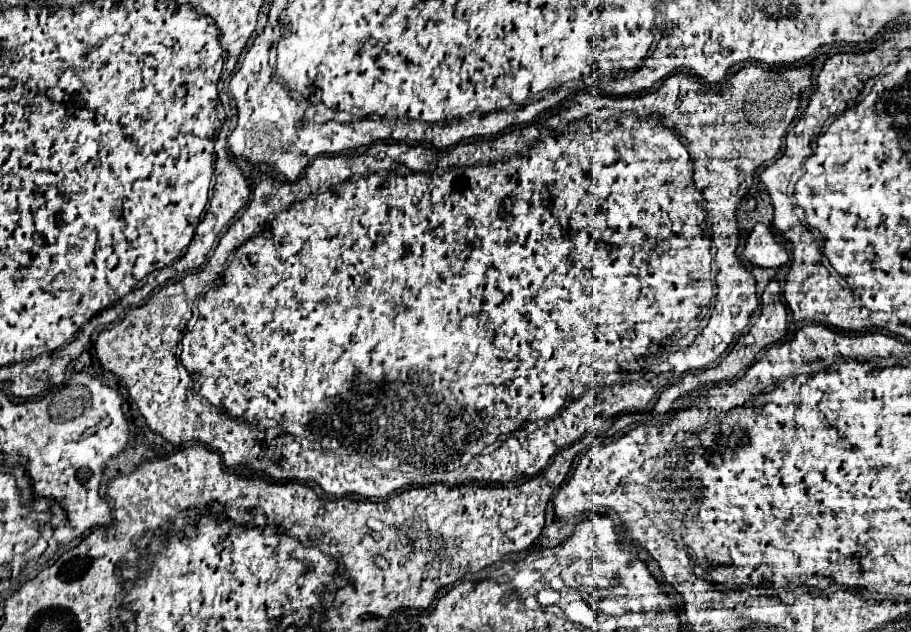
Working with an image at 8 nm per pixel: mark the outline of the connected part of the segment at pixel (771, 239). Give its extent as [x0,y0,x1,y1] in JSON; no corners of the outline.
[744,223,790,269]

